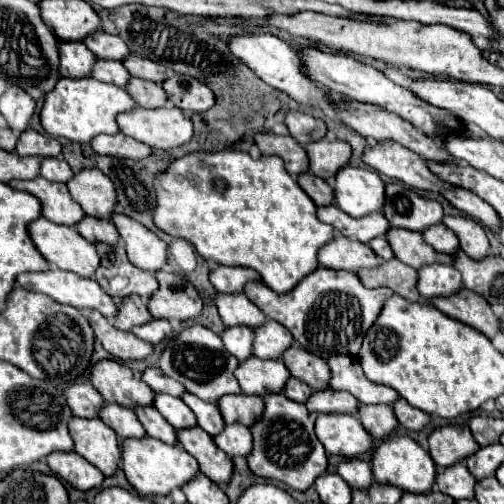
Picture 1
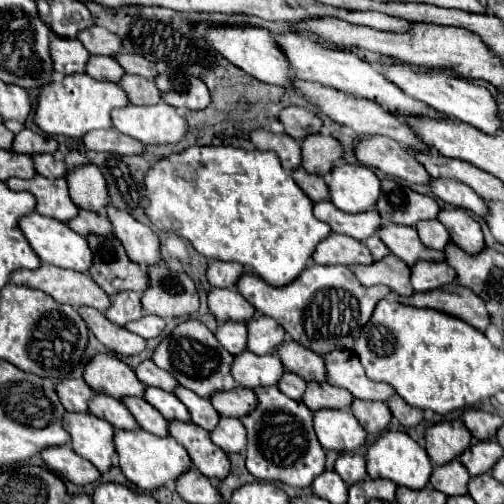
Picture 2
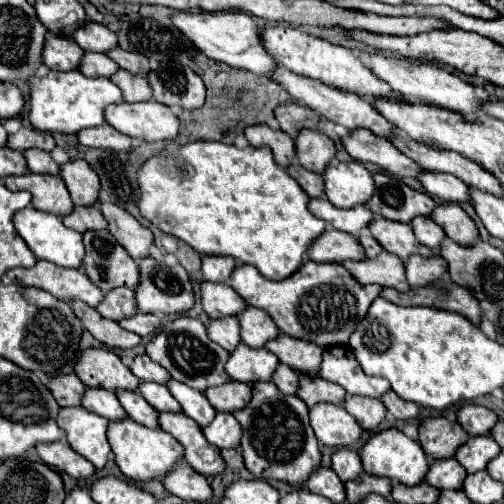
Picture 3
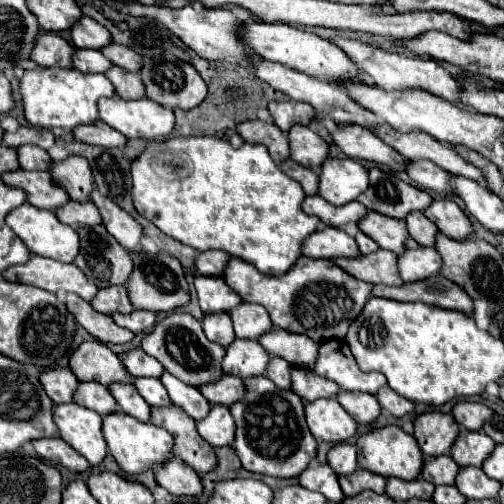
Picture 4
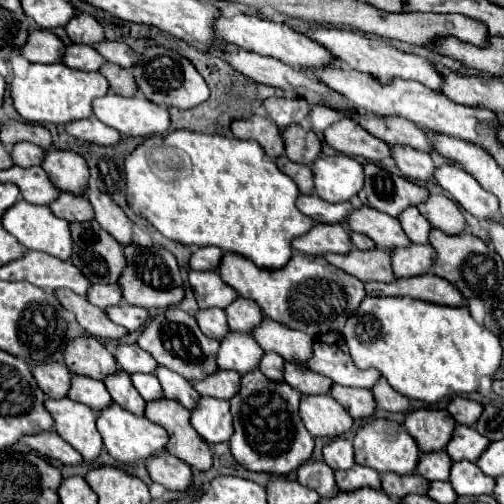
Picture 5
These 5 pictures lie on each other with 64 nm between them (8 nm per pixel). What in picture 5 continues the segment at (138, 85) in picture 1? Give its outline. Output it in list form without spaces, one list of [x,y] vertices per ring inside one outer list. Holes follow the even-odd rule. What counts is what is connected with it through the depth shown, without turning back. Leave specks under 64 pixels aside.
[[[106,62],[106,64],[100,68],[100,74],[108,80],[110,92],[120,94],[120,96],[136,96],[138,88],[136,88],[136,82],[134,82],[130,70],[124,70],[124,68],[120,68],[118,64]]]

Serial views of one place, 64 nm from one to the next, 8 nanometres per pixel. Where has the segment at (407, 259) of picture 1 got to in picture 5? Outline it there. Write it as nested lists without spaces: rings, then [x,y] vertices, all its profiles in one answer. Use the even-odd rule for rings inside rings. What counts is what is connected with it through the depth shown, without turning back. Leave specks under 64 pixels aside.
[[[360,206],[360,208],[356,208],[356,216],[352,216],[352,220],[344,220],[344,222],[348,224],[348,228],[352,232],[370,236],[376,242],[376,246],[380,246],[380,248],[392,250],[392,248],[410,244],[404,230],[400,228],[400,222],[378,210]]]

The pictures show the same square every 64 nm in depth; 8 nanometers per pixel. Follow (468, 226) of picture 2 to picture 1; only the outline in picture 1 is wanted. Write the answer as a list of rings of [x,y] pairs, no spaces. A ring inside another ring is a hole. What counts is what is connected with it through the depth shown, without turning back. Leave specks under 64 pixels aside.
[[[444,216],[444,224],[458,236],[460,248],[472,260],[480,260],[488,254],[488,238],[484,234],[484,228],[476,220],[468,216]]]

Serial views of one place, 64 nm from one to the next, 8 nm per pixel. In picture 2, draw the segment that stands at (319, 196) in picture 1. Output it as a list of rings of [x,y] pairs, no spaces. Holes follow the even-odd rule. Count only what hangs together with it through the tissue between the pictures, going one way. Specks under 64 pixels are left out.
[[[298,166],[296,170],[292,170],[292,178],[296,180],[296,184],[308,194],[308,198],[312,202],[320,202],[328,198],[328,186],[324,182],[324,178],[308,174],[302,166]]]

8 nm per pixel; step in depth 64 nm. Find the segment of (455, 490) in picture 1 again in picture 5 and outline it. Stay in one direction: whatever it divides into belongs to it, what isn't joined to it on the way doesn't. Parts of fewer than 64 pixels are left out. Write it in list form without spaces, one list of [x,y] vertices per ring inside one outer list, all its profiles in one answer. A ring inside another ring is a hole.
[[[440,450],[440,452],[422,452],[420,460],[416,464],[416,472],[420,476],[424,476],[428,482],[448,480],[450,466],[452,466],[452,460],[444,450]]]

